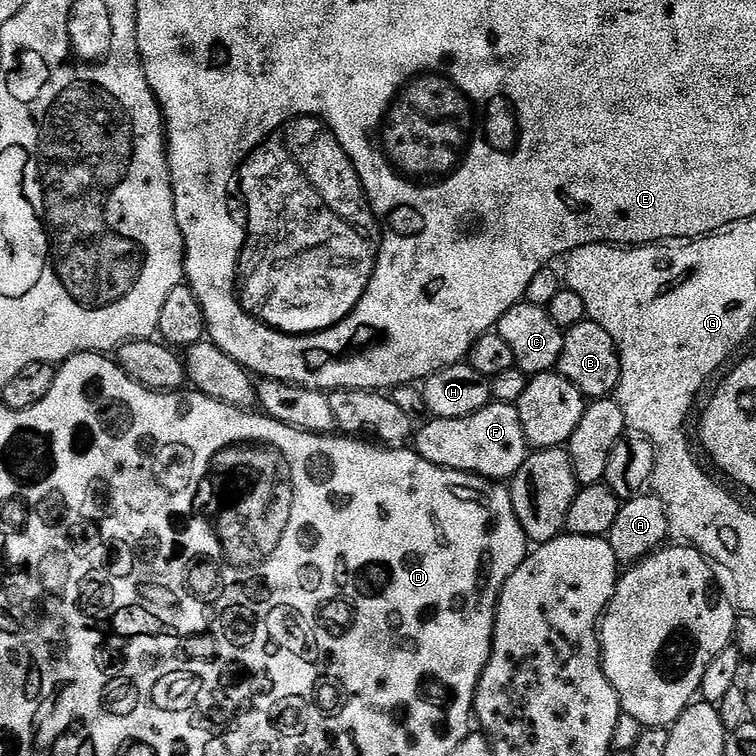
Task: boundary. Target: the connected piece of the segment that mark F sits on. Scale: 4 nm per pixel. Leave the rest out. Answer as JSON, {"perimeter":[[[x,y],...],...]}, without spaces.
{"perimeter":[[[493,402],[466,418],[432,418],[429,421],[415,429],[414,450],[434,466],[483,476],[486,480],[508,482],[530,451],[515,404]]]}

